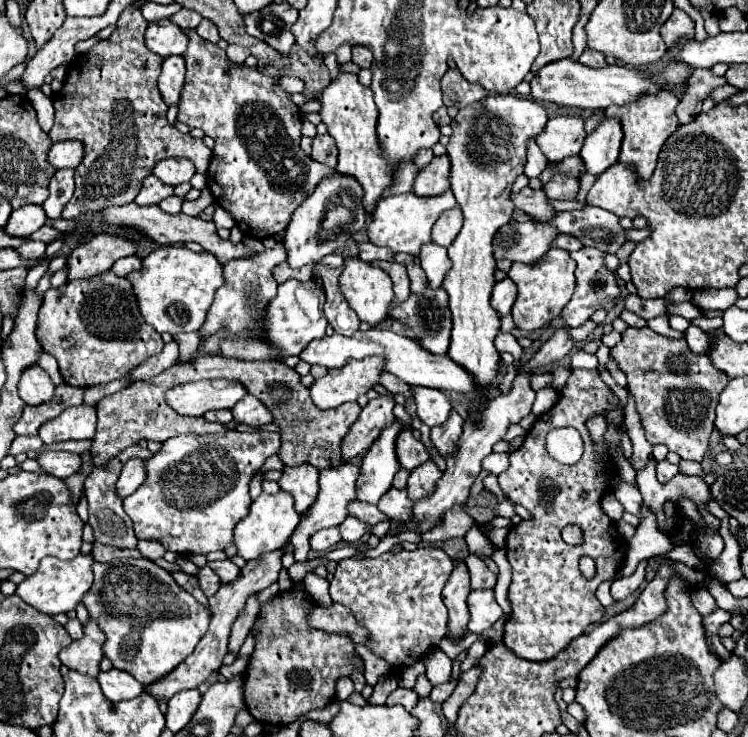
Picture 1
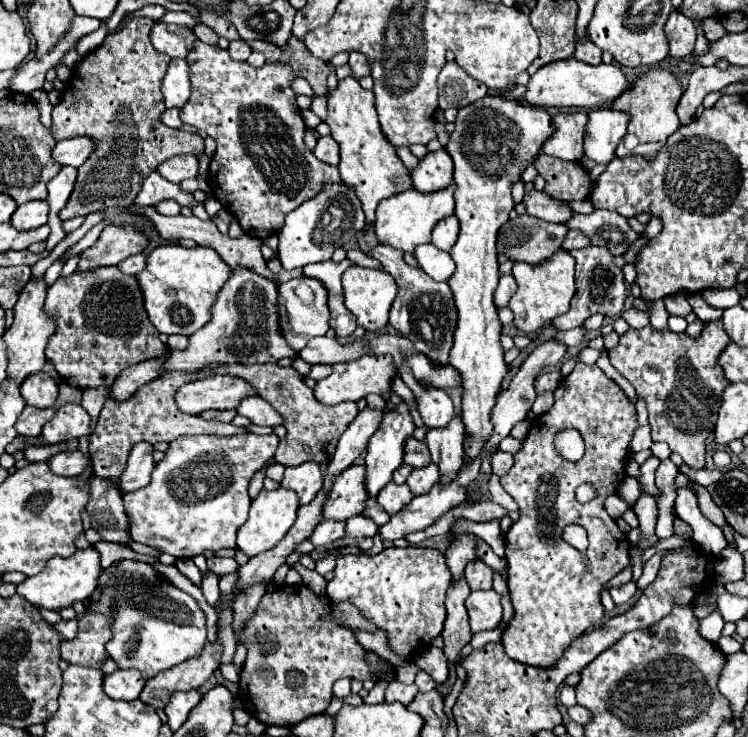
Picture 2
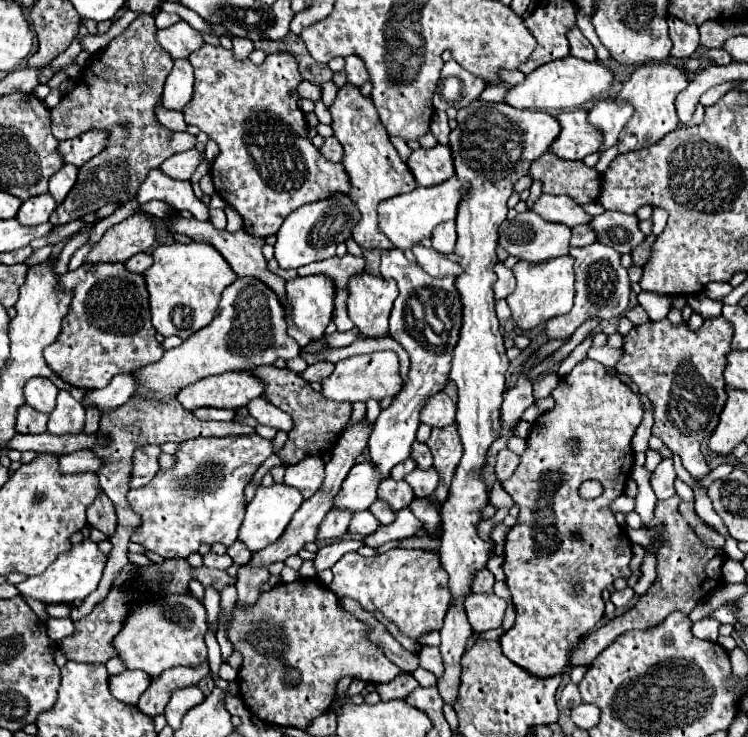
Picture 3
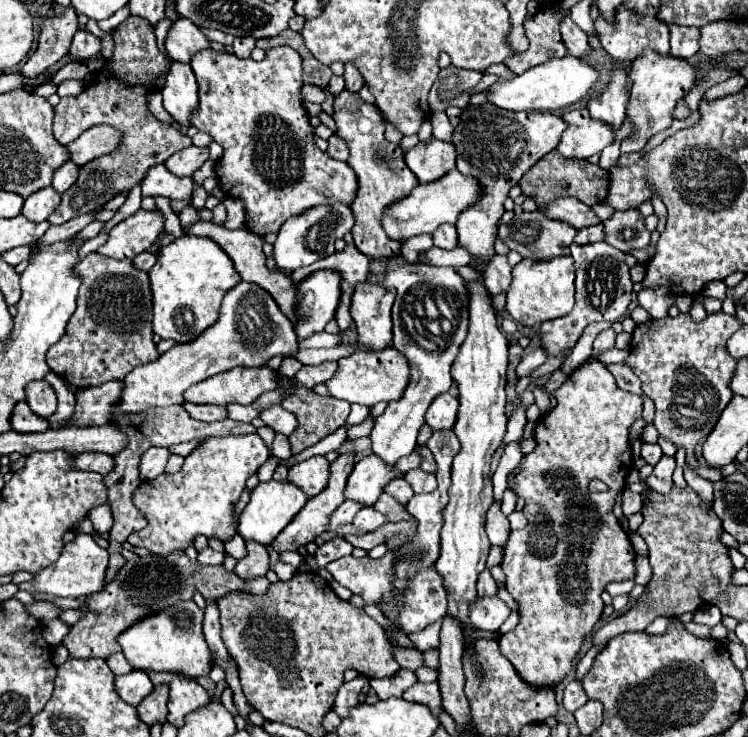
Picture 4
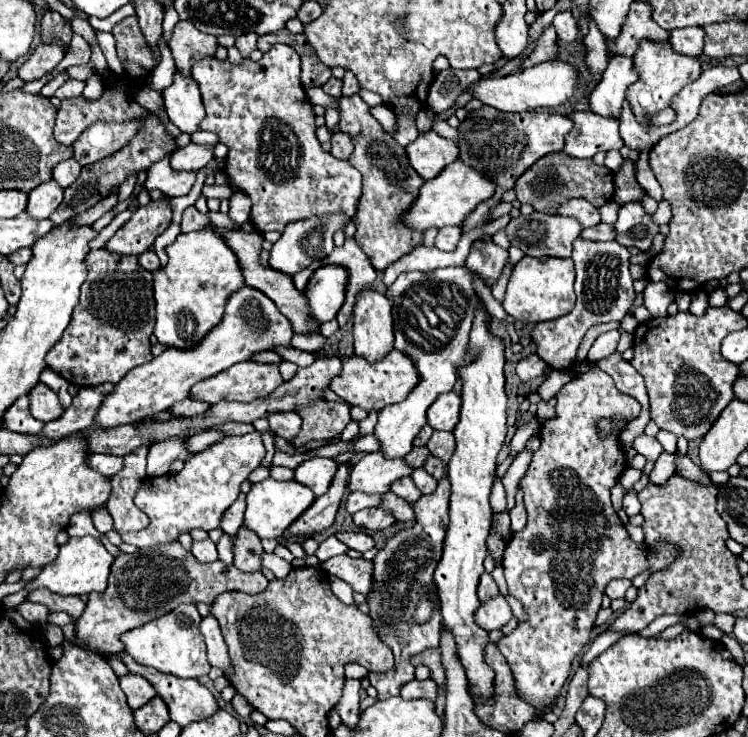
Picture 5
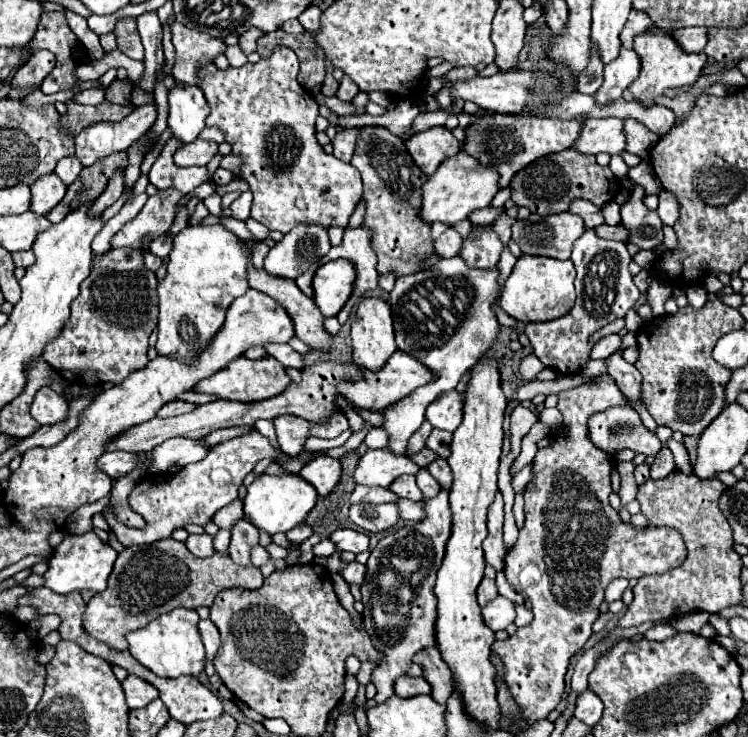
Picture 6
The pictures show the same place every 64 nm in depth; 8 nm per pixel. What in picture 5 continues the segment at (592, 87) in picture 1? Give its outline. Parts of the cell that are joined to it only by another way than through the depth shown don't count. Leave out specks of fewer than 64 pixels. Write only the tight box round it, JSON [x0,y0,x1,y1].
[466,62,578,112]

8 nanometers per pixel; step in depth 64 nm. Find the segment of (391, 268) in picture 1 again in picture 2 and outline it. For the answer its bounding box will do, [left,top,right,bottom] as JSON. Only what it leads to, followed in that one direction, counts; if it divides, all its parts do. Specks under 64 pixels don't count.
[347,249,381,269]

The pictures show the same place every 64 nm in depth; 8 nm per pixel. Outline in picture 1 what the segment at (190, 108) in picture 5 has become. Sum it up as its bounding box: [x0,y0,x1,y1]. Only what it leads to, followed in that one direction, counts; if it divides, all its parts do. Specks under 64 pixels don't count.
[158,56,184,106]

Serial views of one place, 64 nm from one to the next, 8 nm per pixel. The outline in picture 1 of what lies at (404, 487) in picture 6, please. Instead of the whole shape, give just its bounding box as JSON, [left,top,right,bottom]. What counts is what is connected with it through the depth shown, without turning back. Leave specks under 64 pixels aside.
[378,488,412,522]

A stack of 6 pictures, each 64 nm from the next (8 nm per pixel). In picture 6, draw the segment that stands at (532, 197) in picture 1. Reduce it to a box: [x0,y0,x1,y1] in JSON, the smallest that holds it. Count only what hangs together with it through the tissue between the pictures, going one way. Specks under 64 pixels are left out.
[570,198,604,228]

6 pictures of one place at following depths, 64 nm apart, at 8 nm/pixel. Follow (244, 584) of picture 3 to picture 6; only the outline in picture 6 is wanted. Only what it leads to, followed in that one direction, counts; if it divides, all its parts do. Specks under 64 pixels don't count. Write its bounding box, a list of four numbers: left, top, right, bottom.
[230,520,258,564]

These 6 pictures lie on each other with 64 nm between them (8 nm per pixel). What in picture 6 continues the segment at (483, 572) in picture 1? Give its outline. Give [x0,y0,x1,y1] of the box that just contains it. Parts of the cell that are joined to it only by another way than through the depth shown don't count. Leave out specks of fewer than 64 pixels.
[478,578,498,606]

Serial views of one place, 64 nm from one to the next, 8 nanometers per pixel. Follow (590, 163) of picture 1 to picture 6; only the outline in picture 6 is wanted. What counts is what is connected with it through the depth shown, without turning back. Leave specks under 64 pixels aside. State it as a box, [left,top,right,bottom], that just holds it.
[596,48,640,104]

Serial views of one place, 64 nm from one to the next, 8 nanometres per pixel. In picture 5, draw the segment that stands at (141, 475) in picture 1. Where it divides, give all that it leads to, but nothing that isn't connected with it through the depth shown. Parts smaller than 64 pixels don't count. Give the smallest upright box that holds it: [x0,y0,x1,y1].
[148,440,194,476]

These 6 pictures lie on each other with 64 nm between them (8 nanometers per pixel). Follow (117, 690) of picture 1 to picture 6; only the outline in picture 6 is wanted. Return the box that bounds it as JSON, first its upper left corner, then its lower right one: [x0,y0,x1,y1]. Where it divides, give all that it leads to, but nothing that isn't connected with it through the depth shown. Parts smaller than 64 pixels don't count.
[122,676,160,708]

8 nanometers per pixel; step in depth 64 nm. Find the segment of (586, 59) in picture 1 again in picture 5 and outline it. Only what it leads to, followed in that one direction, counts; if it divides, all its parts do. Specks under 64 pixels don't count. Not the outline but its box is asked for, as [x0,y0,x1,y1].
[552,10,578,44]

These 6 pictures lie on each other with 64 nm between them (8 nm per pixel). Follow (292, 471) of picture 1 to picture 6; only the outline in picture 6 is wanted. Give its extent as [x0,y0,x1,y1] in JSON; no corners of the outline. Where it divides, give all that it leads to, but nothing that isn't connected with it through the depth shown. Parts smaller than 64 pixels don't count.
[300,456,342,496]

